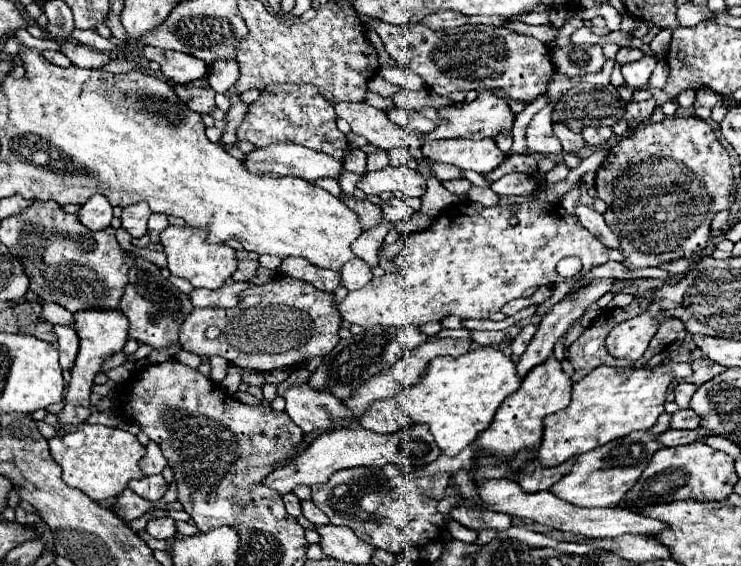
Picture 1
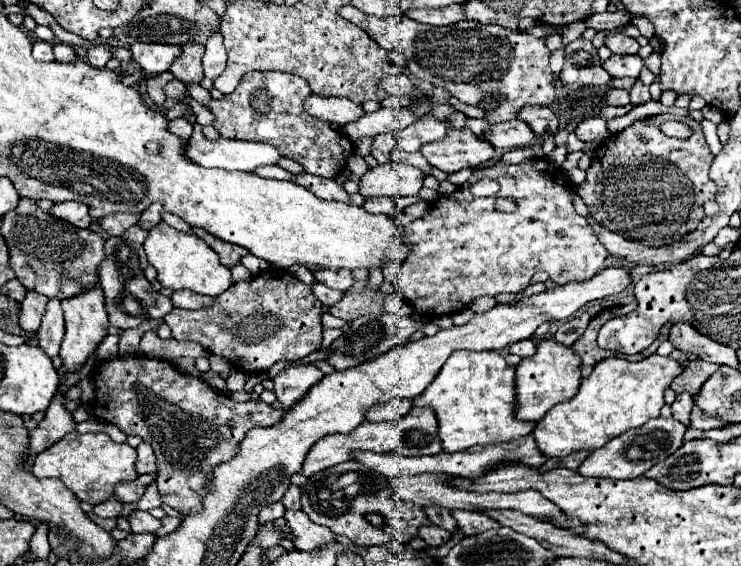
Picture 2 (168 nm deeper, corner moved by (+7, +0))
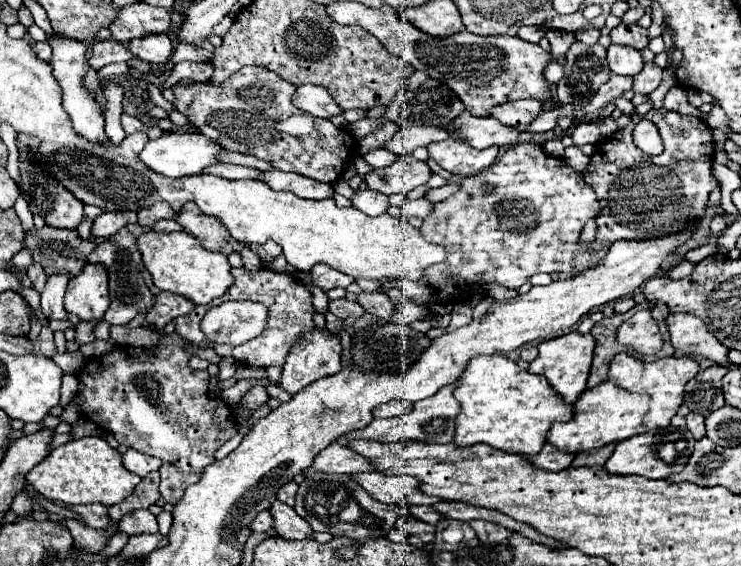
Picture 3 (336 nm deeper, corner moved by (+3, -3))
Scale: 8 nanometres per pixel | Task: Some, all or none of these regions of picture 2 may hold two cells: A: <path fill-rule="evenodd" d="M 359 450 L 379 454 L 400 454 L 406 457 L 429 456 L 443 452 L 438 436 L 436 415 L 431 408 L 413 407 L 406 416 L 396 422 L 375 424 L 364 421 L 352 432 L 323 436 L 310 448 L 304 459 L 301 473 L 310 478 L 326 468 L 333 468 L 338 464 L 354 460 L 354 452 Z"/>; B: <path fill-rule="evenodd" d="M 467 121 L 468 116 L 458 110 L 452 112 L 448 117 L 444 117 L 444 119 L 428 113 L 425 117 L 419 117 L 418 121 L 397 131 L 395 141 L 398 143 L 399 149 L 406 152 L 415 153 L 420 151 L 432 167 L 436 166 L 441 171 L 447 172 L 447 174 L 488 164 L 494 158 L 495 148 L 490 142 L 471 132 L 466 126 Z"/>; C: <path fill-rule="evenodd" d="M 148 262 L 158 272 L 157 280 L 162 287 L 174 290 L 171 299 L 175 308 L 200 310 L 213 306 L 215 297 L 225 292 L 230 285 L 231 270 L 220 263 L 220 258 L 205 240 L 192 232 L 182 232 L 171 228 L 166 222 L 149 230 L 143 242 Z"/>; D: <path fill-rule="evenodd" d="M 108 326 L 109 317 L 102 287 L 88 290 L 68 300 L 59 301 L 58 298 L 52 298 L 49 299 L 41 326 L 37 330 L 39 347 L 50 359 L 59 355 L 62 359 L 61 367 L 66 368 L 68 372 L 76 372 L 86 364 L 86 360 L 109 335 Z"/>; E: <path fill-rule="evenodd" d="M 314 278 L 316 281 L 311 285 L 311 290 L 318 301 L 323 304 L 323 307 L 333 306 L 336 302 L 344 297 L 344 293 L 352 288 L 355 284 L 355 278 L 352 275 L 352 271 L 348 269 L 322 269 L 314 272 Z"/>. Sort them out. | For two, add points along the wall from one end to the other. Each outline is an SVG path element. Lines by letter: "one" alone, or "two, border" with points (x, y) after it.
A: one
B: two, border (466, 128), (452, 129), (443, 138), (425, 143), (420, 150)
C: two, border (174, 291), (186, 288), (214, 297)
D: two, border (61, 301), (60, 307), (63, 313), (64, 332), (59, 347), (59, 354)
E: two, border (316, 281), (330, 287), (344, 292)

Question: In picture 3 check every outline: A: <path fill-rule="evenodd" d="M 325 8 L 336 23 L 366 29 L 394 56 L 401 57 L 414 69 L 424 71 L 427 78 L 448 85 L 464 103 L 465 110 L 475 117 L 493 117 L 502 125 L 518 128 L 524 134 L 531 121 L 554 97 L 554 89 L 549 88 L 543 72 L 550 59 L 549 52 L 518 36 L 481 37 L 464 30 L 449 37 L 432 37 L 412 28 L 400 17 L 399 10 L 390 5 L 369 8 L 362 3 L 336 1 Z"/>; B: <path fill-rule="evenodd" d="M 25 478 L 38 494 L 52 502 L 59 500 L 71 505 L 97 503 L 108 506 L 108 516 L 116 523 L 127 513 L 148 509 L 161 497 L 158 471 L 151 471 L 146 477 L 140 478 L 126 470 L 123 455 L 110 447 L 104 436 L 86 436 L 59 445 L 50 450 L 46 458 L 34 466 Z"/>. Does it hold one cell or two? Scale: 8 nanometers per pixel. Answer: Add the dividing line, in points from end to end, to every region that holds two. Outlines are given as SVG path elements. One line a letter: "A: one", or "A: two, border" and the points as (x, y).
A: two, border (544, 104), (539, 100), (517, 98), (496, 105), (488, 113), (489, 115)
B: two, border (141, 478), (129, 495), (120, 502), (108, 506)

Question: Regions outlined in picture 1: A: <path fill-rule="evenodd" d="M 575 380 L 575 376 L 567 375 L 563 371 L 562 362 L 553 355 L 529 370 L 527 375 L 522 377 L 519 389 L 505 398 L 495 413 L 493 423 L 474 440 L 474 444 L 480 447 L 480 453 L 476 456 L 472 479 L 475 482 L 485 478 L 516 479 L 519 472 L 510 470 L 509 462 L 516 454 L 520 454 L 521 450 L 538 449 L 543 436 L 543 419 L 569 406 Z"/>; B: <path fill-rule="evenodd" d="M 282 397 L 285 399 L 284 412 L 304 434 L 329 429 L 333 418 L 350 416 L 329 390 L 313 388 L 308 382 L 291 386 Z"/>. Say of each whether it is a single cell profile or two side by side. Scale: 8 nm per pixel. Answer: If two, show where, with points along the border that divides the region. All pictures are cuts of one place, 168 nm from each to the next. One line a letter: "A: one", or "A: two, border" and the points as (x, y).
A: one
B: one

